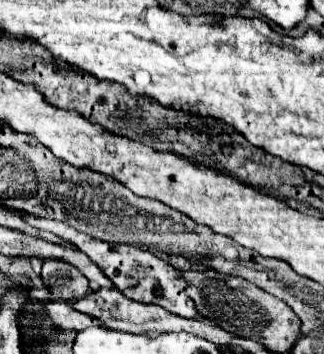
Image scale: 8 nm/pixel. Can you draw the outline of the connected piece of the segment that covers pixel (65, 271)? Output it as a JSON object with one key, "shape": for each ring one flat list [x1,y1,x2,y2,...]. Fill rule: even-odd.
{"shape":[[54,258,44,260,40,276,44,280,44,286,50,288,56,298,78,300,88,290,86,276,76,266,62,260,54,260]]}

